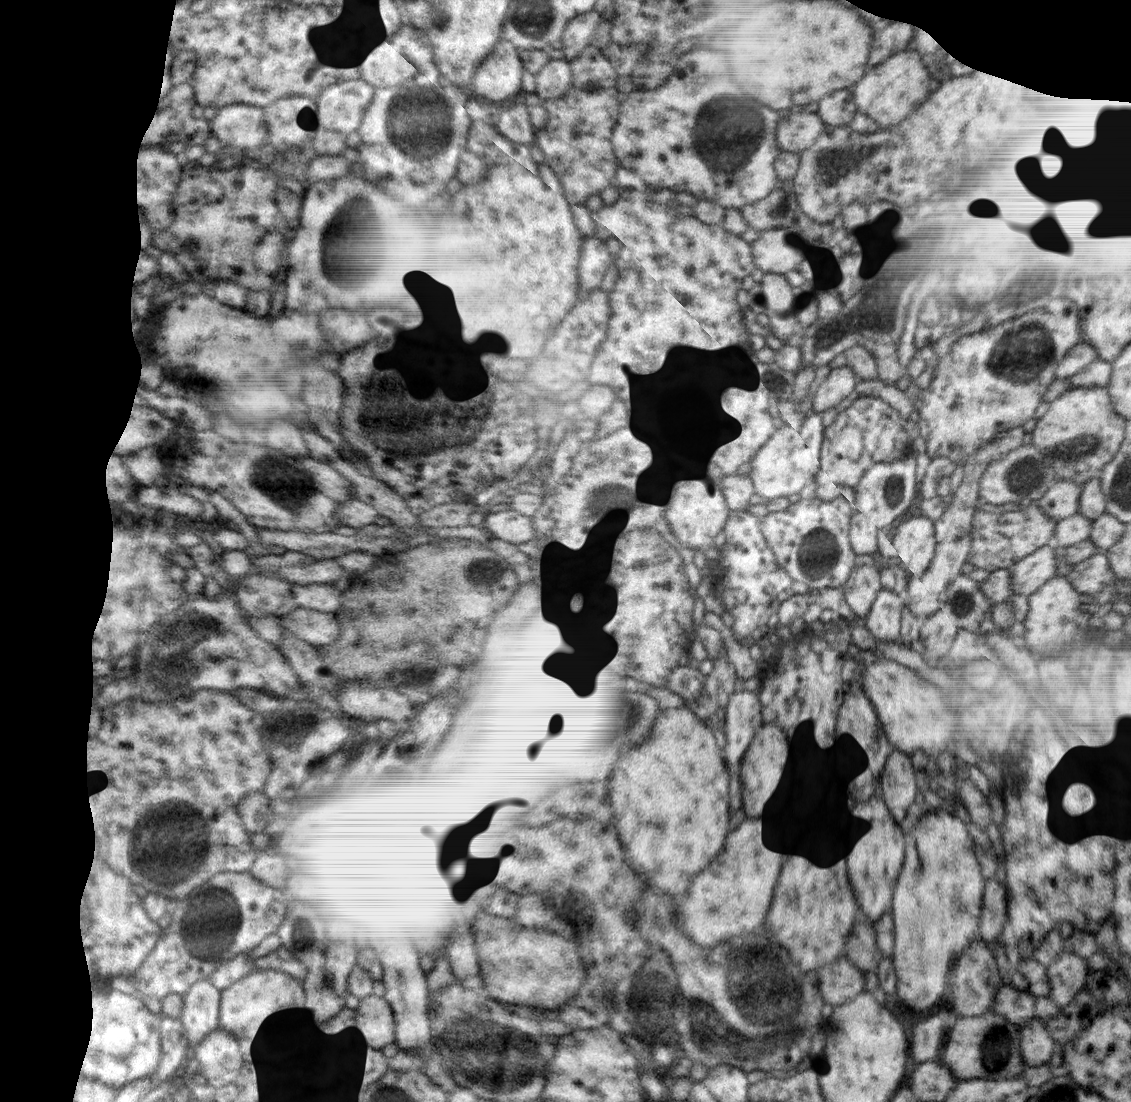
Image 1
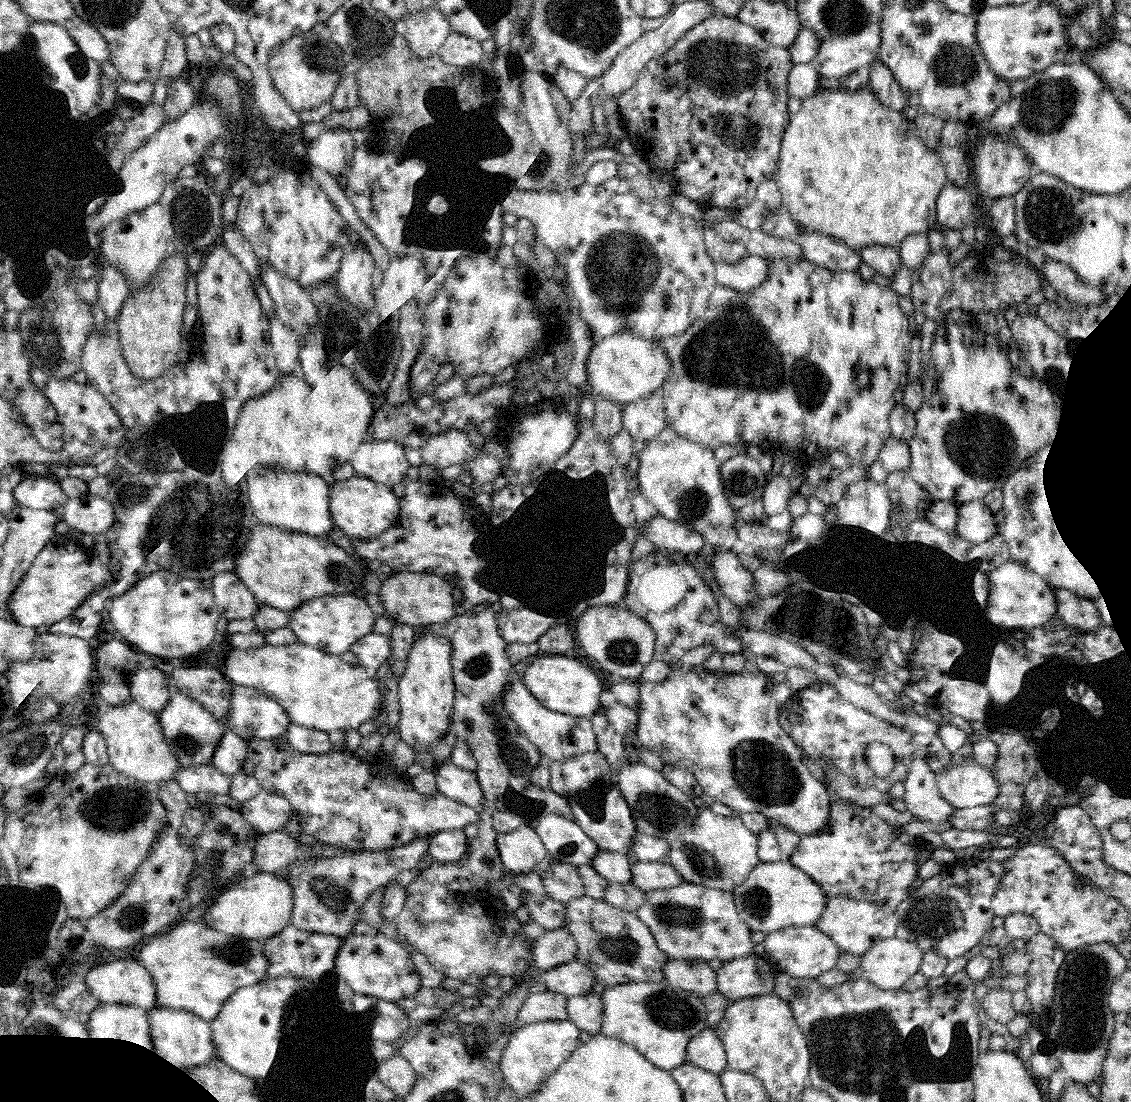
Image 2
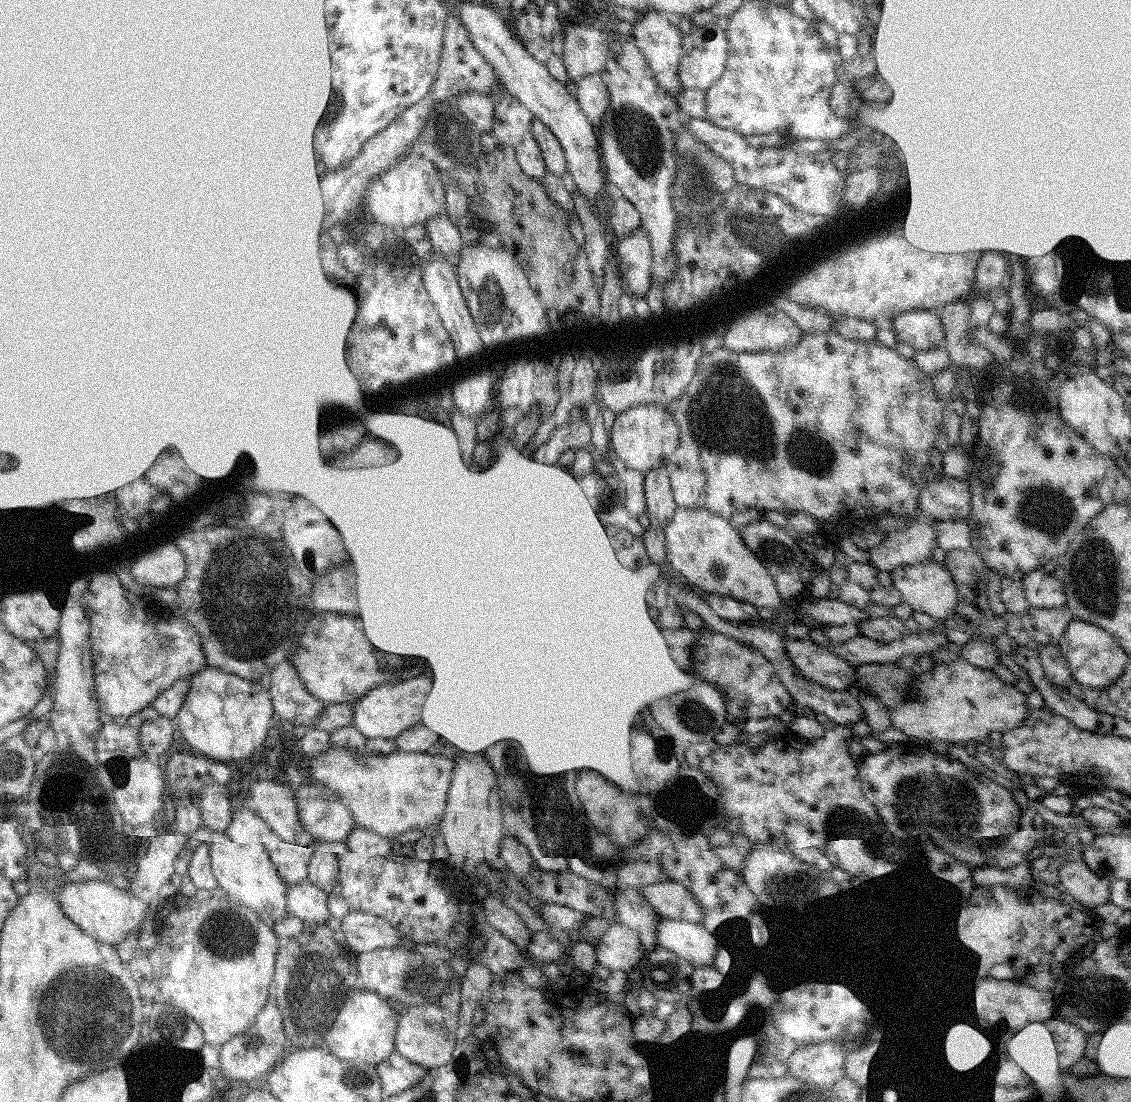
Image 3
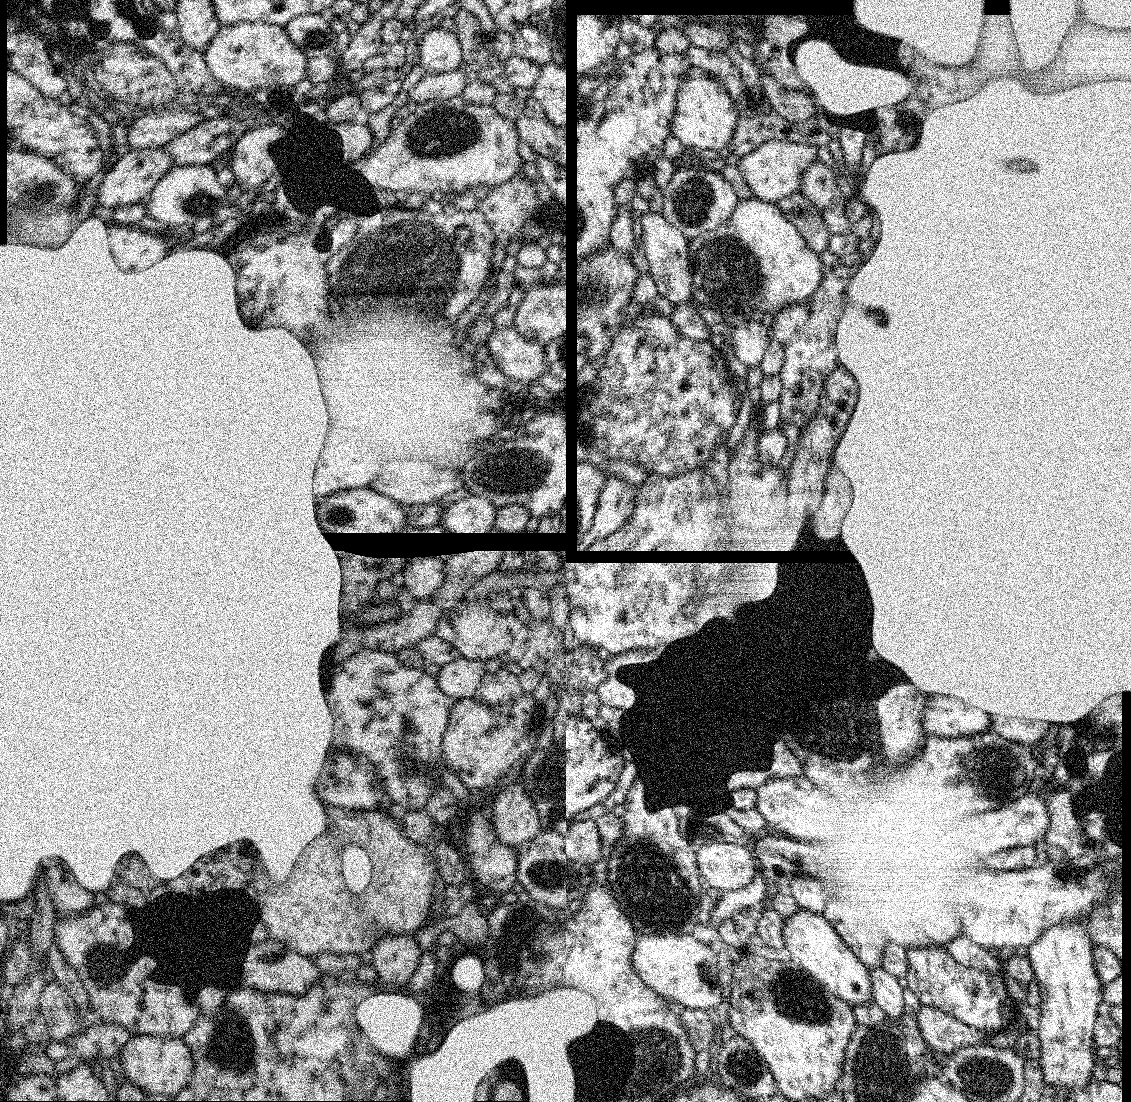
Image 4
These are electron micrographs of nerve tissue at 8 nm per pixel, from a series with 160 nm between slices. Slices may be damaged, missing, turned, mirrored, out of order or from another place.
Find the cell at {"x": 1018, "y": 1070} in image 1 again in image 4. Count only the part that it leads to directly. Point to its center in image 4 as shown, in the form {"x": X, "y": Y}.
{"x": 857, "y": 928}

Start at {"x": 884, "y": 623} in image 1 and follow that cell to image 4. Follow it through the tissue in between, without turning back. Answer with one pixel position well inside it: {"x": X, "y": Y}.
{"x": 129, "y": 181}

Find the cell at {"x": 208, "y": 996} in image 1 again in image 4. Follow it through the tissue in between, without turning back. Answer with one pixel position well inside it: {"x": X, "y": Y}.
{"x": 775, "y": 170}

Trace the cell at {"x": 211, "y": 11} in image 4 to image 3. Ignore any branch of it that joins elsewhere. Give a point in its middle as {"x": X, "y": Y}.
{"x": 659, "y": 495}

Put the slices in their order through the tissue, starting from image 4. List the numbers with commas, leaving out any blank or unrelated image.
4, 3, 2, 1

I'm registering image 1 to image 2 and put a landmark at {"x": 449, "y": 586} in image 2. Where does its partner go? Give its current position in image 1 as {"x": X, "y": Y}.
{"x": 852, "y": 667}

